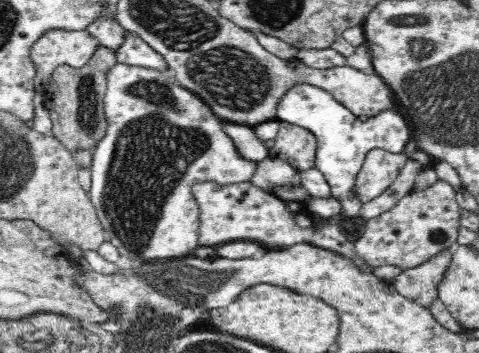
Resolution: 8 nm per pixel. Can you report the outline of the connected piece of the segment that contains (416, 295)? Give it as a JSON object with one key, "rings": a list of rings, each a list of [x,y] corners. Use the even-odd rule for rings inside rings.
{"rings":[[[443,248],[425,263],[403,270],[391,283],[403,297],[421,307],[430,308],[439,299],[439,283],[451,265],[453,253],[455,248]]]}

